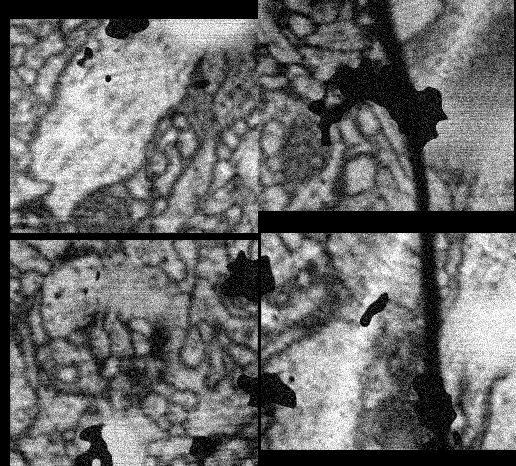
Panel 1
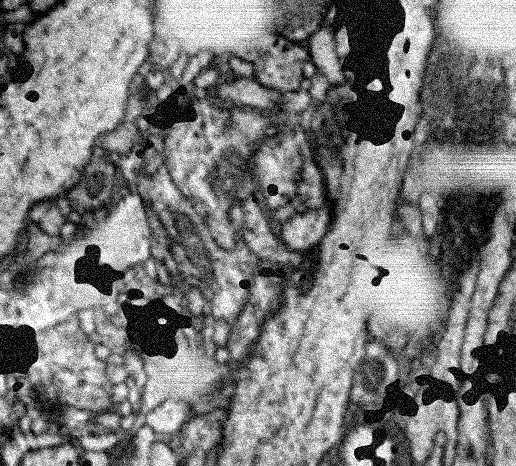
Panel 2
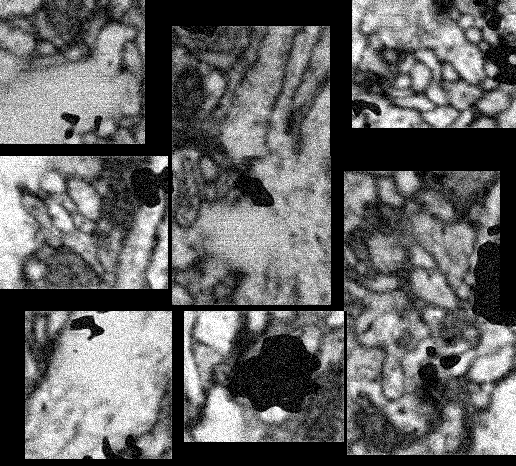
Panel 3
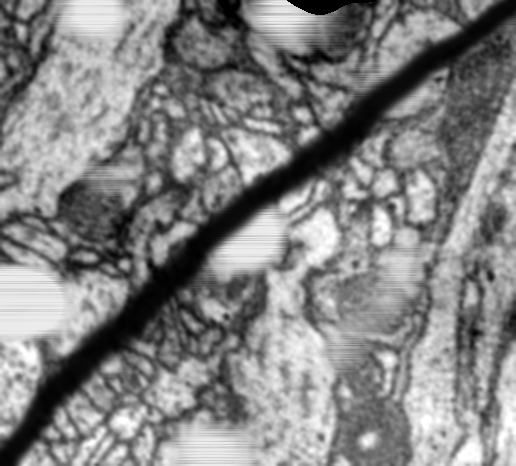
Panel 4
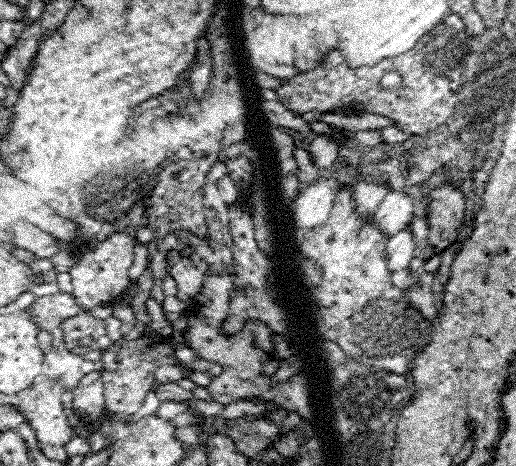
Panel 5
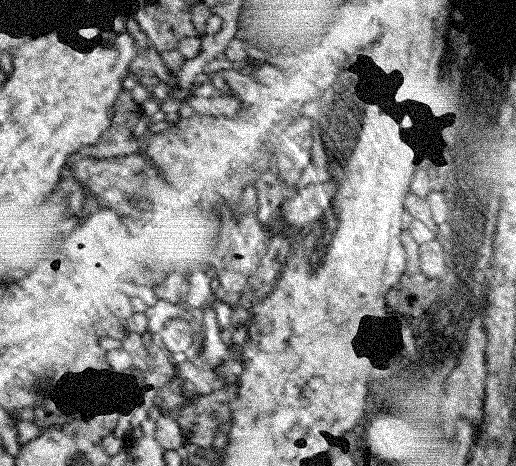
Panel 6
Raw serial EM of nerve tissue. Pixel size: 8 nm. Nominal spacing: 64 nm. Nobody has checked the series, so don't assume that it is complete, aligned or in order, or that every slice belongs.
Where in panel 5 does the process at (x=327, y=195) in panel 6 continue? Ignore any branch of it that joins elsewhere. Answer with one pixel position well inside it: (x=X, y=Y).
(x=314, y=205)

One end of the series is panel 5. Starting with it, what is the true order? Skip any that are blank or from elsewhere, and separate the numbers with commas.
5, 1, 4, 3, 2, 6

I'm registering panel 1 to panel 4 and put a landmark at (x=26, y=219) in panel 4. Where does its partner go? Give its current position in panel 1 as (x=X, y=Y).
(x=43, y=225)

